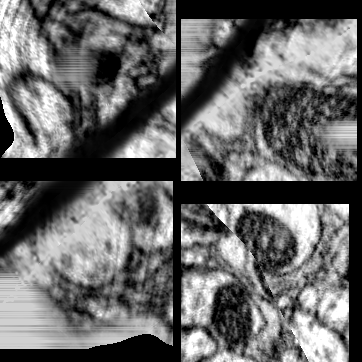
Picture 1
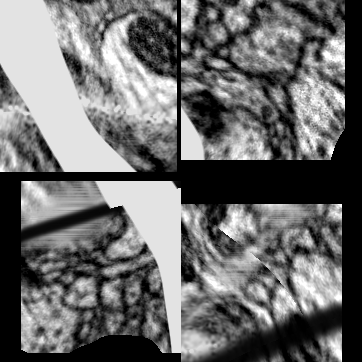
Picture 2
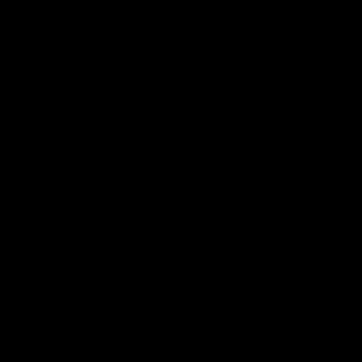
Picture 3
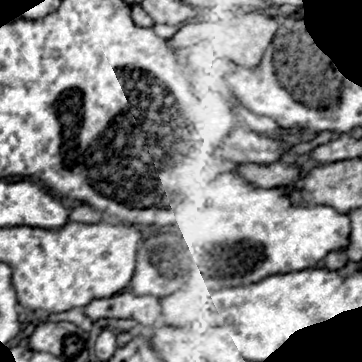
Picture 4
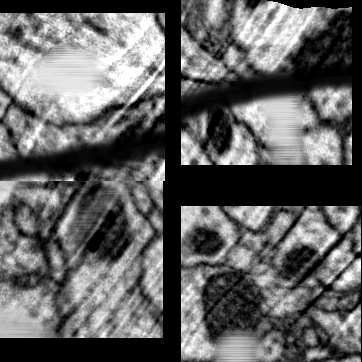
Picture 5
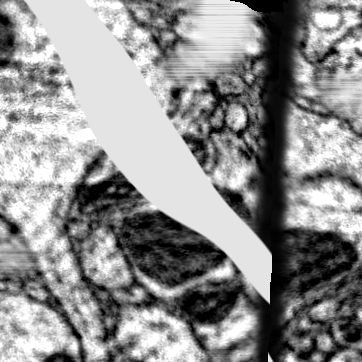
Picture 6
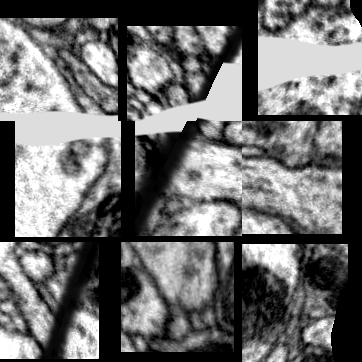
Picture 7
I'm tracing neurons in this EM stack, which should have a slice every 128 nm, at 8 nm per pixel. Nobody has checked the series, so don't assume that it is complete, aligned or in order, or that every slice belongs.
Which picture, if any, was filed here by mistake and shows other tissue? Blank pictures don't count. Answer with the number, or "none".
4

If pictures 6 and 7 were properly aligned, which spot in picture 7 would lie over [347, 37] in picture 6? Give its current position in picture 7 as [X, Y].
[300, 8]

